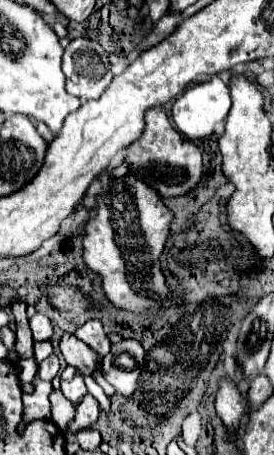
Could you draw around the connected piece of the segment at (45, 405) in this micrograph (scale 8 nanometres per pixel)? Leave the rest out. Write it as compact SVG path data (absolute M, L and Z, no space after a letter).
M36 374L32 383L35 388L34 392L22 396L24 412L22 412L22 422L18 426L18 432L22 432L34 420L52 420L50 400L48 400L52 392L51 382L40 380Z

